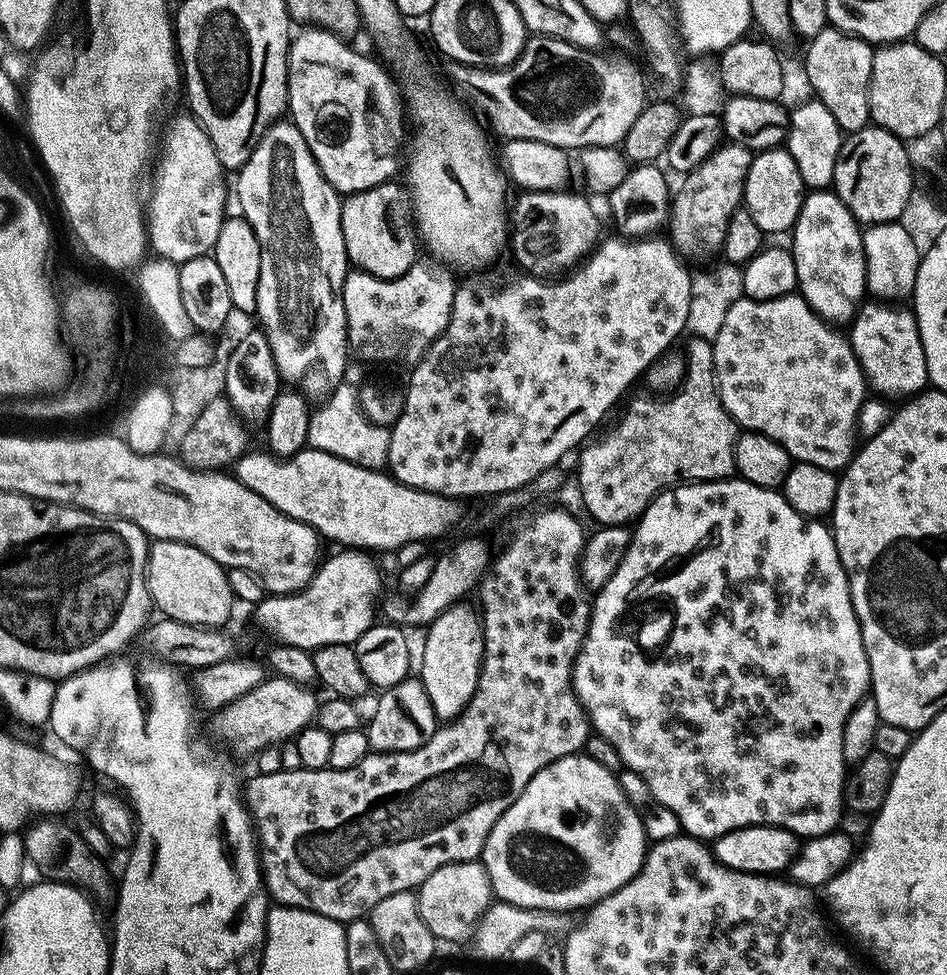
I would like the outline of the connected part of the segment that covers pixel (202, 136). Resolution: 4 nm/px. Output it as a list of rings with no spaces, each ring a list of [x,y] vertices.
[[[185,114],[180,120],[180,132],[168,132],[164,136],[164,149],[160,152],[160,169],[156,172],[156,185],[152,188],[152,197],[146,200],[146,231],[153,252],[161,260],[173,260],[177,266],[187,260],[209,255],[218,242],[218,230],[226,218],[224,207],[230,200],[230,188],[224,185],[226,170],[214,154],[214,146],[196,117]]]

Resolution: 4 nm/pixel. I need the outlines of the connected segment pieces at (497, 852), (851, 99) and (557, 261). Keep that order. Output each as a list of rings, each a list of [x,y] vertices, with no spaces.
[[[577,754],[555,760],[550,766],[538,770],[538,774],[534,774],[534,778],[530,778],[526,790],[522,790],[522,794],[518,794],[515,802],[504,811],[502,818],[498,818],[498,822],[494,822],[494,826],[484,843],[482,863],[492,883],[492,891],[497,901],[513,904],[519,908],[557,914],[556,912],[572,912],[575,908],[587,910],[602,898],[614,894],[614,890],[626,886],[626,882],[630,882],[630,878],[634,878],[634,874],[638,874],[638,870],[642,870],[644,855],[648,852],[649,847],[650,841],[642,830],[642,822],[638,818],[634,806],[630,806],[626,794],[622,794],[622,786],[617,773],[606,770],[606,766],[598,766],[598,762],[594,762],[594,758]]]
[[[826,27],[807,41],[808,49],[804,52],[804,72],[808,75],[808,84],[813,88],[815,99],[821,100],[834,114],[834,122],[838,122],[841,133],[851,134],[869,127],[870,124],[870,98],[868,87],[870,86],[870,70],[872,69],[873,45],[860,36],[851,36],[850,33],[834,27]]]
[[[527,190],[515,197],[510,208],[510,252],[516,255],[516,260],[525,268],[532,278],[560,278],[569,270],[588,259],[594,249],[601,243],[600,220],[592,209],[593,201],[587,195],[574,196],[570,190],[559,192],[529,192]]]

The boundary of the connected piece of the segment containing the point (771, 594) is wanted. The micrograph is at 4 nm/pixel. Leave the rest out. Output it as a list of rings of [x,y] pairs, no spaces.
[[[729,478],[727,480],[681,482],[664,489],[648,503],[648,508],[640,515],[639,520],[635,521],[631,534],[632,540],[628,544],[628,549],[618,570],[614,570],[610,582],[606,582],[606,586],[602,586],[595,593],[596,600],[594,596],[591,601],[588,632],[584,636],[580,653],[577,654],[576,661],[572,664],[572,688],[576,691],[576,697],[580,699],[580,705],[588,714],[591,731],[597,736],[606,738],[606,742],[610,742],[610,746],[614,746],[614,750],[618,750],[618,758],[622,758],[624,768],[638,774],[642,778],[642,782],[646,782],[646,786],[650,786],[650,794],[654,794],[654,798],[658,798],[658,802],[662,802],[662,806],[674,810],[681,829],[687,835],[695,836],[698,840],[714,842],[722,834],[730,834],[730,830],[758,826],[759,824],[772,824],[776,828],[785,828],[801,838],[826,836],[837,831],[839,824],[836,823],[839,822],[840,815],[845,815],[846,812],[844,803],[846,765],[842,754],[842,730],[846,730],[846,718],[850,718],[854,706],[858,706],[858,702],[869,695],[872,679],[870,678],[870,662],[866,658],[866,646],[862,642],[862,630],[858,618],[854,614],[854,606],[850,598],[848,575],[838,558],[838,546],[836,539],[832,537],[831,527],[819,519],[798,514],[798,510],[794,510],[794,506],[790,506],[790,502],[786,502],[783,491],[754,486],[739,478]]]

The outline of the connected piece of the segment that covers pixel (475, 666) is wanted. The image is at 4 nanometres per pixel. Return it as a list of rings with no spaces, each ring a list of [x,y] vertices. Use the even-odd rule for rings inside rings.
[[[468,602],[452,604],[425,631],[428,633],[424,636],[424,653],[418,656],[418,678],[426,686],[430,706],[434,706],[440,722],[455,720],[478,686],[480,664],[484,661],[484,626],[477,609],[472,608]]]

